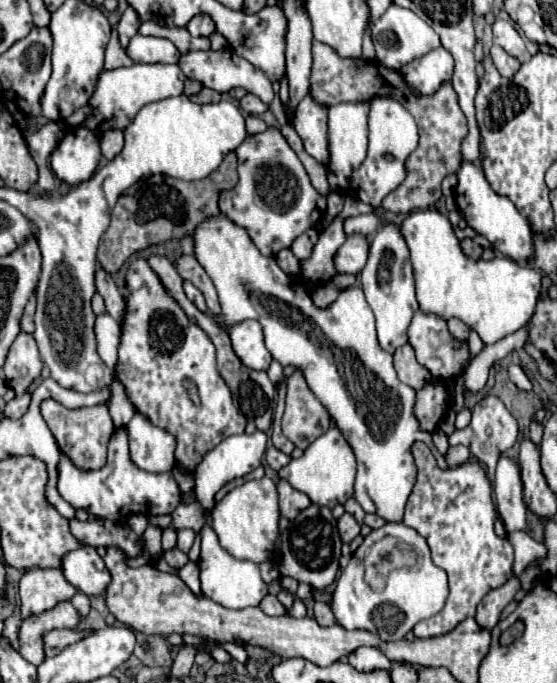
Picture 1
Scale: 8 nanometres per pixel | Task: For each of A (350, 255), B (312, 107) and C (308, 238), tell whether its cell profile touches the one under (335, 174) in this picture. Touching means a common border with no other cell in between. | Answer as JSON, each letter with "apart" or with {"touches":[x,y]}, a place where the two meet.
{"A":"apart","B":{"touches":[328,137]},"C":"apart"}

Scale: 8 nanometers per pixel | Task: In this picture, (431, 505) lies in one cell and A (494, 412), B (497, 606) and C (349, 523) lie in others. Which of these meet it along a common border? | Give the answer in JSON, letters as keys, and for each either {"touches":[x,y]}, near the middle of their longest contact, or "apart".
{"A":{"touches":[487,474]},"B":{"touches":[490,591]},"C":"apart"}

